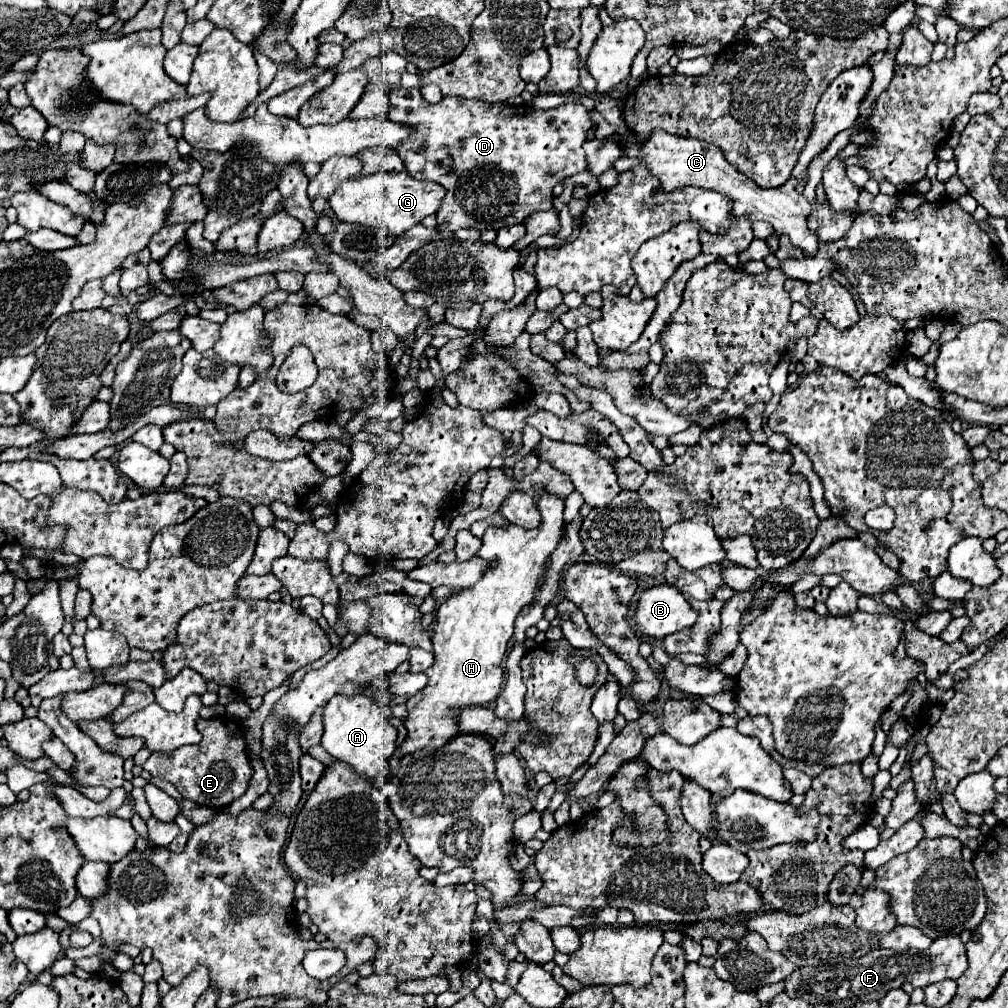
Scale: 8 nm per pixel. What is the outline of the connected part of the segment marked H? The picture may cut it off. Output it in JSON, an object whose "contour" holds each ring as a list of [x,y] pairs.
{"contour":[[[534,486],[534,492],[538,494],[536,508],[540,510],[542,524],[534,530],[524,530],[512,524],[504,528],[490,526],[476,556],[492,562],[492,566],[484,570],[476,586],[468,586],[452,594],[438,608],[436,624],[432,628],[436,662],[426,670],[428,686],[406,702],[408,716],[404,726],[408,730],[408,738],[400,746],[402,756],[420,748],[444,746],[458,732],[454,718],[460,708],[490,704],[500,694],[502,658],[506,654],[508,640],[514,634],[514,620],[522,608],[534,602],[534,594],[542,586],[544,568],[552,550],[556,550],[564,528],[564,498],[548,494],[542,486]]]}

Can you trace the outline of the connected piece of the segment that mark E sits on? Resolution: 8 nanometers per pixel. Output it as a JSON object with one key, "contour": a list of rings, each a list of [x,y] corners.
{"contour":[[[224,716],[210,718],[210,720],[200,718],[196,728],[202,734],[200,744],[182,746],[172,754],[154,752],[142,768],[148,770],[154,778],[174,784],[176,790],[186,800],[192,800],[196,804],[210,806],[210,808],[226,808],[246,792],[254,772],[248,758],[248,750],[246,750],[244,730],[236,722]]]}

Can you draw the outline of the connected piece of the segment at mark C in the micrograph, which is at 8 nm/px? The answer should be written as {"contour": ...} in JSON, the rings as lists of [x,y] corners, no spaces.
{"contour":[[[654,130],[648,142],[638,144],[636,138],[622,140],[624,142],[624,154],[626,156],[638,156],[642,162],[650,168],[650,172],[662,182],[662,188],[666,192],[682,190],[684,186],[698,186],[716,190],[720,194],[726,194],[732,200],[732,216],[746,216],[748,220],[764,220],[770,222],[778,236],[788,236],[790,242],[798,248],[802,248],[808,256],[816,254],[818,250],[818,238],[808,228],[808,214],[810,214],[810,202],[804,198],[804,184],[796,178],[790,178],[784,186],[764,190],[756,186],[750,178],[740,174],[734,166],[730,166],[724,158],[724,154],[708,142],[692,140],[692,138],[680,138],[672,136],[664,130]]]}

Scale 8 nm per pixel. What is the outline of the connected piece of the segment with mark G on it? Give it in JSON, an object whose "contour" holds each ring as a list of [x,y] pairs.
{"contour":[[[406,170],[400,174],[380,172],[372,176],[356,176],[348,182],[342,182],[340,188],[332,194],[328,200],[334,214],[340,222],[352,222],[352,224],[366,224],[372,228],[388,230],[394,236],[404,234],[408,228],[420,224],[426,216],[436,214],[442,206],[442,198],[446,196],[446,190],[428,180],[416,180]]]}

